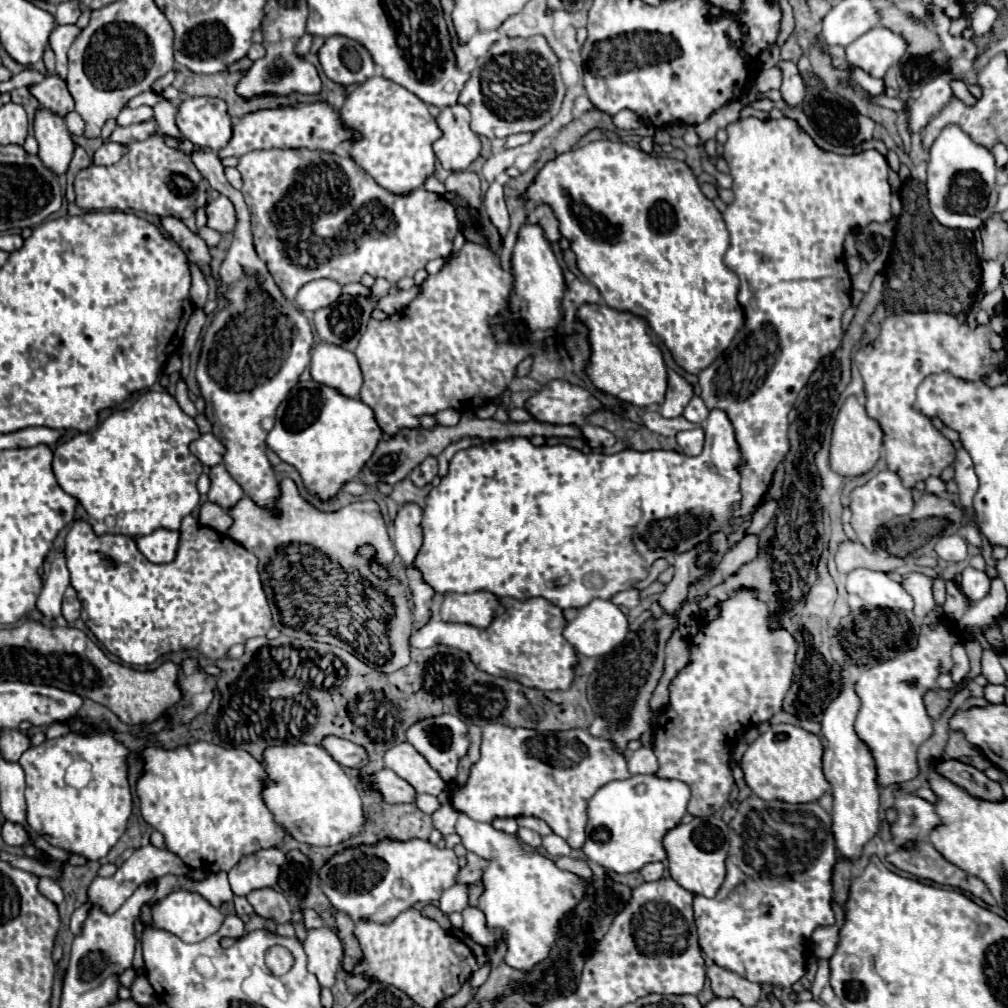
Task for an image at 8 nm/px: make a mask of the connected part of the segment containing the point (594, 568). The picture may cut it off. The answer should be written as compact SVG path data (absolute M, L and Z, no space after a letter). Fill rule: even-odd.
M712 409L710 417L704 427L706 441L704 449L696 457L688 457L684 453L676 451L634 451L634 449L624 449L614 455L604 455L604 453L582 453L578 449L566 447L566 445L556 445L556 447L534 447L528 439L516 437L516 439L506 439L506 441L494 441L494 443L484 443L482 447L470 447L464 451L458 451L454 459L450 461L450 471L442 479L438 487L434 487L428 497L426 497L426 507L424 507L424 519L422 519L422 529L424 529L424 545L420 549L420 555L416 557L416 567L422 571L424 581L432 585L436 593L474 593L474 591L490 591L496 597L514 597L514 599L528 599L528 597L544 597L550 603L568 609L568 607L584 607L588 601L594 597L600 599L610 599L618 591L630 589L630 585L642 581L648 577L648 571L652 563L662 555L662 551L674 551L674 553L686 553L688 549L694 549L696 545L708 541L712 533L718 531L728 531L736 527L736 519L732 517L734 507L740 503L740 473L738 467L742 465L742 453L734 437L734 427L730 419L726 417L724 411ZM588 575L600 575L604 579L602 587L594 587L588 583Z

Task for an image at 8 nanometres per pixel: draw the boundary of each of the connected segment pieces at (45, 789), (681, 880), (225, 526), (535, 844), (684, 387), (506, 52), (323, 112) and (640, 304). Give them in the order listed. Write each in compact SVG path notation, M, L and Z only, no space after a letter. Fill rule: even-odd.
M94 725L92 735L66 733L58 739L44 741L22 753L20 765L26 773L26 813L28 825L38 831L50 845L68 853L84 855L98 861L108 855L116 841L126 831L132 813L132 793L128 783L128 749L114 737L108 727ZM74 761L88 761L92 765L90 783L74 789L64 781L64 773Z
M718 815L694 817L690 823L680 823L664 837L664 851L668 855L670 877L680 887L684 887L694 895L714 897L726 875L724 861L728 855L728 843L730 843L730 829Z
M204 503L200 509L200 523L216 529L218 533L228 533L228 529L232 527L232 517L222 507L214 503Z
M520 827L520 829L518 829L518 837L520 837L520 841L522 841L524 845L528 845L528 847L532 847L532 849L540 849L540 841L542 841L542 839L540 839L538 833Z
M668 369L668 391L666 391L664 403L660 405L662 417L666 417L666 419L680 417L692 397L694 397L692 385L684 377L680 377L676 371Z
M544 37L500 39L490 47L490 59L478 59L476 67L460 91L458 103L472 113L472 131L488 139L512 133L534 133L542 129L558 111L564 99L564 83L558 57Z
M300 103L298 107L280 107L280 109L264 109L258 113L250 113L234 123L234 135L230 143L218 151L218 157L240 157L254 149L270 149L270 147L306 147L306 149L322 149L334 151L346 137L356 137L342 127L338 113L328 103Z
M592 141L586 147L572 149L568 153L558 155L556 159L548 161L544 169L538 173L536 181L528 187L524 199L530 199L534 203L548 203L554 209L554 215L560 221L560 233L572 241L572 251L576 253L578 259L578 269L586 275L586 279L598 287L600 295L608 303L608 307L616 311L628 311L644 321L648 321L648 327L662 339L662 343L668 347L672 353L674 361L688 373L698 375L702 369L706 369L730 343L732 337L738 333L738 329L744 325L744 311L742 305L738 303L738 279L736 279L736 293L734 293L734 273L724 265L724 253L728 249L728 231L724 225L724 219L720 211L714 207L714 203L700 191L698 181L690 167L684 161L668 159L668 157L652 157L636 147L630 147L622 141Z

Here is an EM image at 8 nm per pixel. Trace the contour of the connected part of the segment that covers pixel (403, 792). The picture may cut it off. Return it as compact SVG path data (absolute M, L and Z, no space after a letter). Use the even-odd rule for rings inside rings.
M348 769L348 775L352 779L358 779L368 789L378 791L382 795L384 803L390 803L390 805L394 805L394 803L414 803L416 791L404 779L400 779L396 773L392 773L388 769L372 773L372 775L362 775L362 773L358 773L358 769Z

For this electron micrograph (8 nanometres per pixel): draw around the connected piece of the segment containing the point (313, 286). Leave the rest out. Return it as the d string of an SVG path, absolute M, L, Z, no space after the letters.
M316 279L310 281L308 285L300 287L300 293L296 293L296 305L302 311L316 311L320 307L328 307L340 297L342 289L336 281L332 279Z

